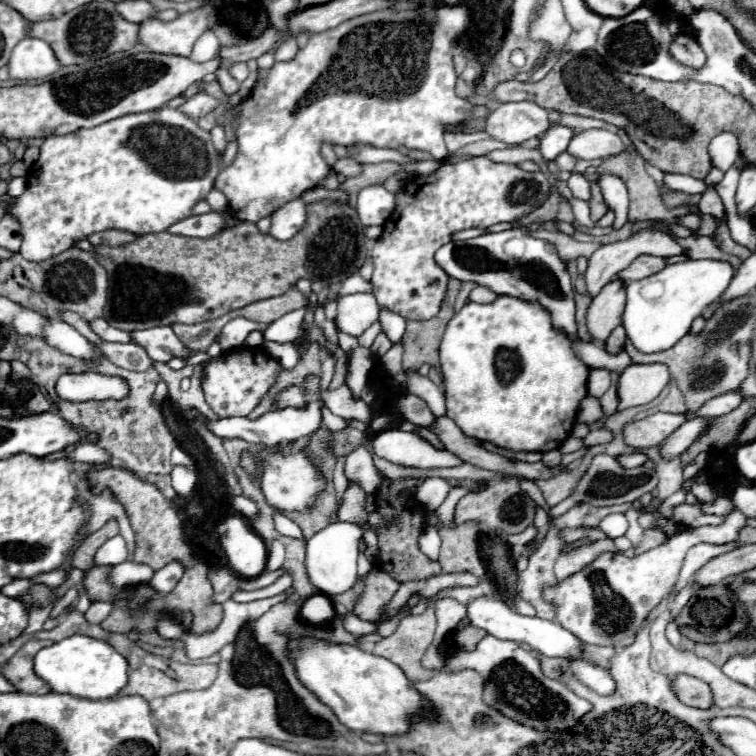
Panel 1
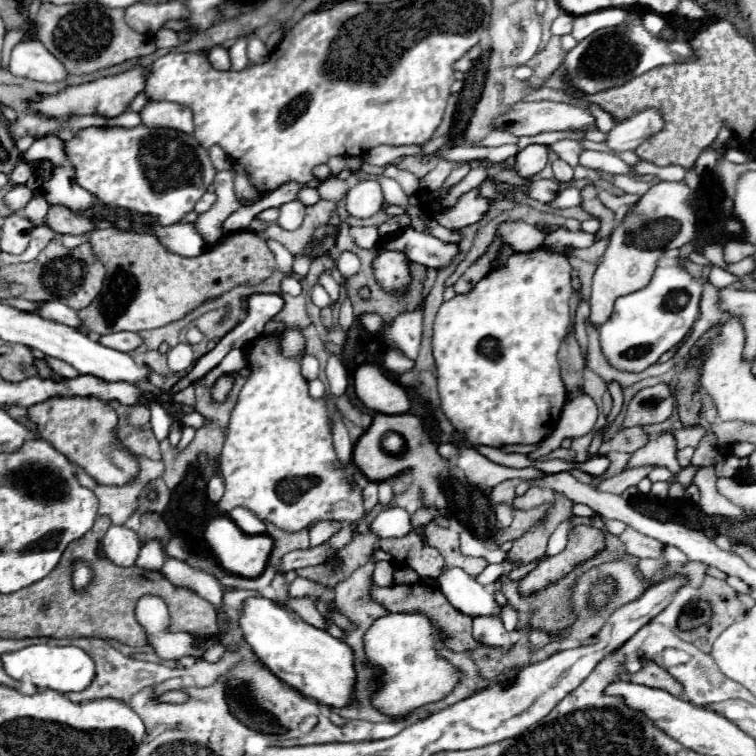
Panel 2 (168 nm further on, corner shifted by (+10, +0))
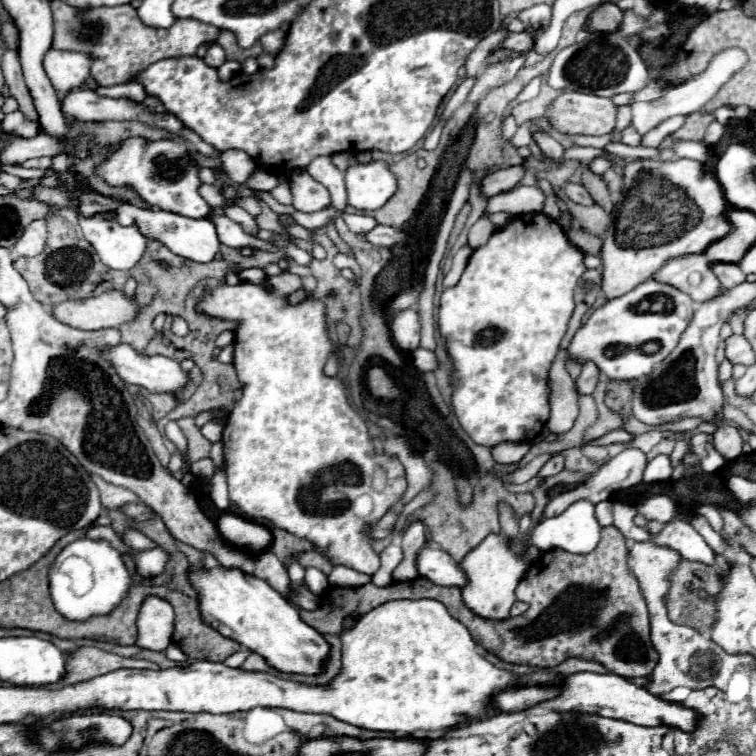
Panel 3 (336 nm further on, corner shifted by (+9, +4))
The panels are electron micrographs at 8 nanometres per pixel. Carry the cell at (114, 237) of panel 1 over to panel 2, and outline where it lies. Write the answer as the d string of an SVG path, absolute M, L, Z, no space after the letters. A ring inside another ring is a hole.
M51 205L45 215L45 225L55 233L69 233L69 235L81 235L91 229L95 229L95 223L91 223L87 217L73 215L67 207Z

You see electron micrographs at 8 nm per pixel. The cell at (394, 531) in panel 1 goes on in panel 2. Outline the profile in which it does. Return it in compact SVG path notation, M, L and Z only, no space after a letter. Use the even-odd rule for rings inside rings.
M417 531L399 539L381 539L379 547L391 553L395 563L405 563L415 569L419 577L437 577L445 565L441 553L433 547L425 547Z

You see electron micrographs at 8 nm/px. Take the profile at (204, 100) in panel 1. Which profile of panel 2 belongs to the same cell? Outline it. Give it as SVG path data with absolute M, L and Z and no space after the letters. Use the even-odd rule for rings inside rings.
M149 101L139 115L145 127L169 127L175 131L193 133L193 115L183 105L169 101Z

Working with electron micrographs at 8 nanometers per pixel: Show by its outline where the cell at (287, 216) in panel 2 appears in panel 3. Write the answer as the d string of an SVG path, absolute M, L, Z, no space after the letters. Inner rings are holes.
M294 171L290 183L292 183L292 207L296 211L314 213L330 205L328 189L314 181L306 171Z

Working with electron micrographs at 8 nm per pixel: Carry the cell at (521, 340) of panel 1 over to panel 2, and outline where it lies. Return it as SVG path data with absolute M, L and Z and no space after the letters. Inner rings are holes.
M539 247L533 249L529 253L513 253L503 265L491 269L483 279L479 279L475 283L475 287L469 293L463 295L455 295L449 301L443 301L443 305L439 307L437 315L435 315L435 325L433 325L433 357L435 357L435 365L437 365L437 383L439 383L439 395L441 395L441 411L445 413L445 417L451 421L451 425L461 431L467 439L469 445L473 447L503 447L503 445L527 445L527 443L541 443L557 425L561 409L567 401L567 391L565 385L561 381L559 375L559 361L557 361L557 351L561 341L565 339L565 335L569 333L571 327L571 307L569 307L569 299L573 295L571 289L571 263L567 259L567 255L561 253L553 253L549 247Z

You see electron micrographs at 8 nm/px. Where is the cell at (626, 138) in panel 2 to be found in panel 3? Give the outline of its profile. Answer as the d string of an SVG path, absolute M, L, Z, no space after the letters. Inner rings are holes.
M726 49L720 55L716 55L710 61L710 67L696 79L684 83L684 85L670 86L663 80L653 80L646 88L634 94L634 103L632 107L632 127L640 133L646 135L654 127L658 127L662 121L676 117L676 115L690 115L698 111L708 99L716 95L716 91L734 75L734 71L740 71L746 65L746 55L742 49Z

